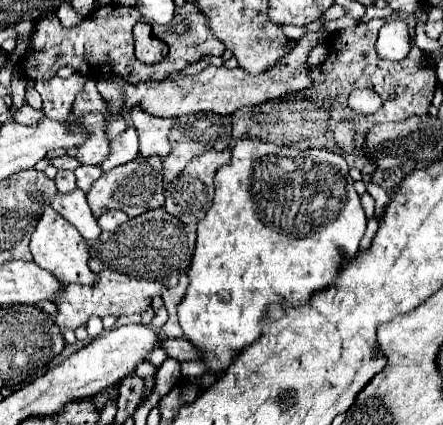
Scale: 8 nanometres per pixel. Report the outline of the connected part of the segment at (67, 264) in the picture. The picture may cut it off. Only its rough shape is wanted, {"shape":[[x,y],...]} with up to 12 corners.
{"shape":[[43,203],[31,235],[33,261],[61,283],[93,285],[87,243]]}

